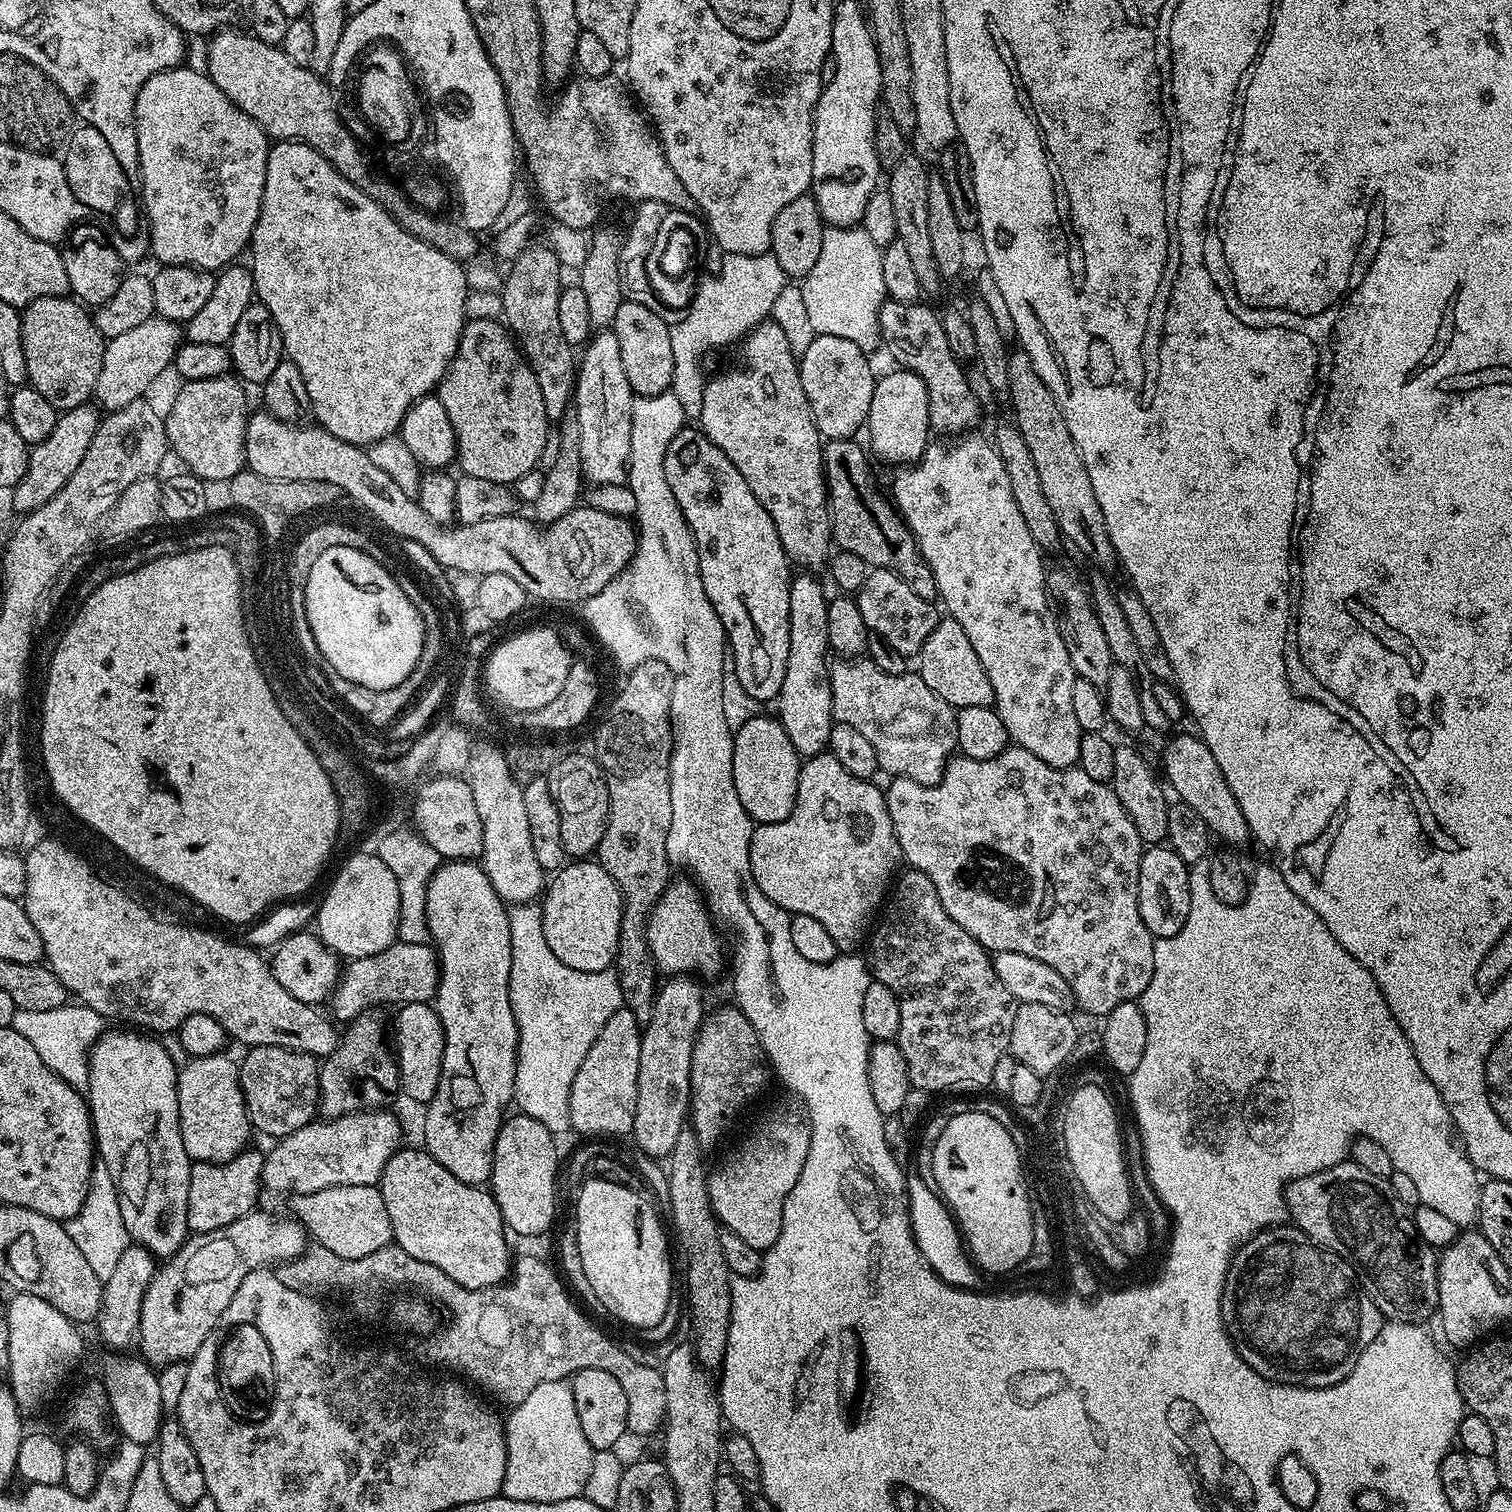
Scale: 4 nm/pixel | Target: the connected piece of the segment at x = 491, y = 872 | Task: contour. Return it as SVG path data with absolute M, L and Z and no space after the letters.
M490 744L473 745L466 769L474 804L482 821L483 854L480 864L501 900L508 904L531 903L543 891L546 874L531 845L524 789L507 764L505 753Z

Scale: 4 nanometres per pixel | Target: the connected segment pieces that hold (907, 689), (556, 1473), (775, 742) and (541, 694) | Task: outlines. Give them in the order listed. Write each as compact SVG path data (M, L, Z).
M840 658L831 665L828 677L832 687L833 721L854 726L854 730L858 730L870 741L870 746L874 746L874 754L878 754L881 773L889 772L892 778L910 778L922 786L937 784L944 777L948 761L957 751L957 709L938 698L938 694L934 694L934 690L922 682L919 674L895 676L878 670L876 663L867 658Z
M567 1379L542 1382L526 1394L521 1404L515 1405L506 1416L504 1437L508 1439L508 1461L503 1495L518 1502L562 1502L583 1496L586 1478L590 1475L593 1450L582 1434L578 1410L574 1410L574 1394Z
M761 714L750 718L742 727L735 729L732 738L732 777L734 790L738 794L738 802L746 810L746 814L757 825L777 824L782 822L794 810L794 802L798 794L798 774L802 757L794 750L794 742L786 735L786 730L780 725L775 715Z
M555 627L528 628L509 640L501 639L488 652L482 665L482 680L513 713L533 712L548 705L561 692L573 663L573 653Z

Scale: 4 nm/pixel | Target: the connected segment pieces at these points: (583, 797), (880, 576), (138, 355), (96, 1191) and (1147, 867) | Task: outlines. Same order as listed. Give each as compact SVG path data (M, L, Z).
M565 754L547 774L550 794L558 806L562 846L568 858L588 858L599 849L608 825L608 783L600 764L591 755Z
M872 568L866 582L855 593L854 599L858 610L862 610L862 618L866 622L869 633L881 636L898 654L906 658L919 657L926 638L930 638L930 630L934 630L938 619L937 605L926 598L918 598L910 586L898 574L885 568Z
M155 315L146 318L139 326L126 330L126 334L111 337L105 343L102 370L98 374L98 382L94 400L101 409L115 410L122 406L130 406L130 402L141 399L144 392L164 371L173 367L176 351L182 343L181 325Z
M93 1163L86 1202L82 1202L82 1210L77 1216L66 1221L66 1227L70 1238L74 1238L74 1246L78 1246L78 1250L82 1250L82 1258L86 1258L90 1270L94 1270L94 1274L98 1274L101 1282L108 1280L110 1274L114 1274L114 1266L118 1266L118 1258L122 1258L122 1254L128 1249L130 1237L126 1230L126 1222L122 1222L122 1206L118 1202L114 1178L110 1178L110 1170L106 1170L104 1164Z
M1152 846L1140 859L1138 870L1138 910L1142 914L1142 922L1146 922L1146 930L1154 938L1170 938L1186 926L1186 918L1190 914L1190 878L1189 865L1178 858L1173 848Z

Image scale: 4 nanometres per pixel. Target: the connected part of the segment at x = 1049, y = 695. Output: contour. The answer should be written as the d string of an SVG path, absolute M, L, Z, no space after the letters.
M976 434L965 435L955 442L944 442L948 444L929 443L928 448L915 464L901 467L897 471L900 473L892 480L890 499L896 511L908 524L909 530L914 534L916 545L934 574L939 603L942 608L942 603L944 603L944 608L948 611L945 613L951 619L956 620L958 626L962 626L962 630L966 630L966 638L970 638L970 646L974 646L974 651L978 654L978 662L982 662L982 670L986 670L986 678L990 678L990 686L994 686L996 699L994 707L996 713L1002 718L1002 726L1006 726L1009 741L1015 747L1030 750L1030 754L1042 758L1046 766L1070 768L1078 761L1078 746L1082 735L1072 704L1072 688L1077 675L1070 666L1070 654L1066 654L1066 642L1062 642L1057 617L1055 615L1052 617L1053 605L1050 603L1050 593L1046 587L1046 567L1044 568L1044 560L1040 557L1042 549L1034 542L1034 534L1030 534L1030 526L1026 526L1026 518L1022 518L1022 513L1018 511L1018 502L1014 502L1014 490L1010 490L1010 478L1006 475L1004 460L989 441L987 444L982 437L972 435Z

